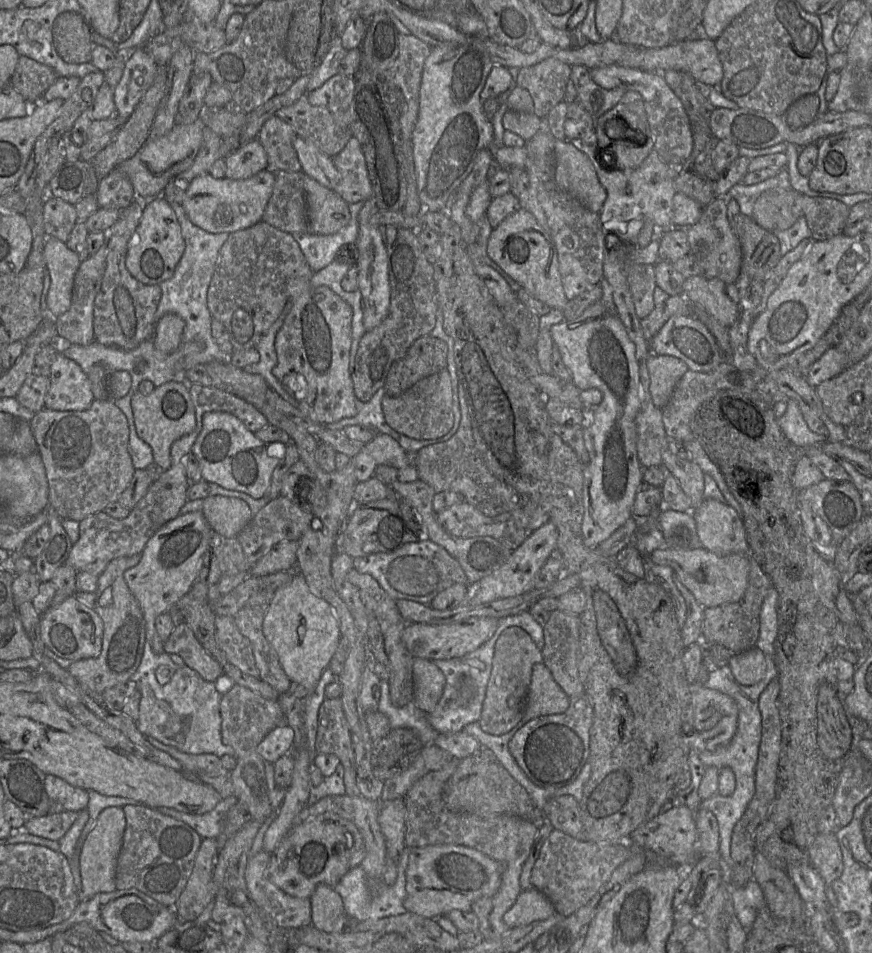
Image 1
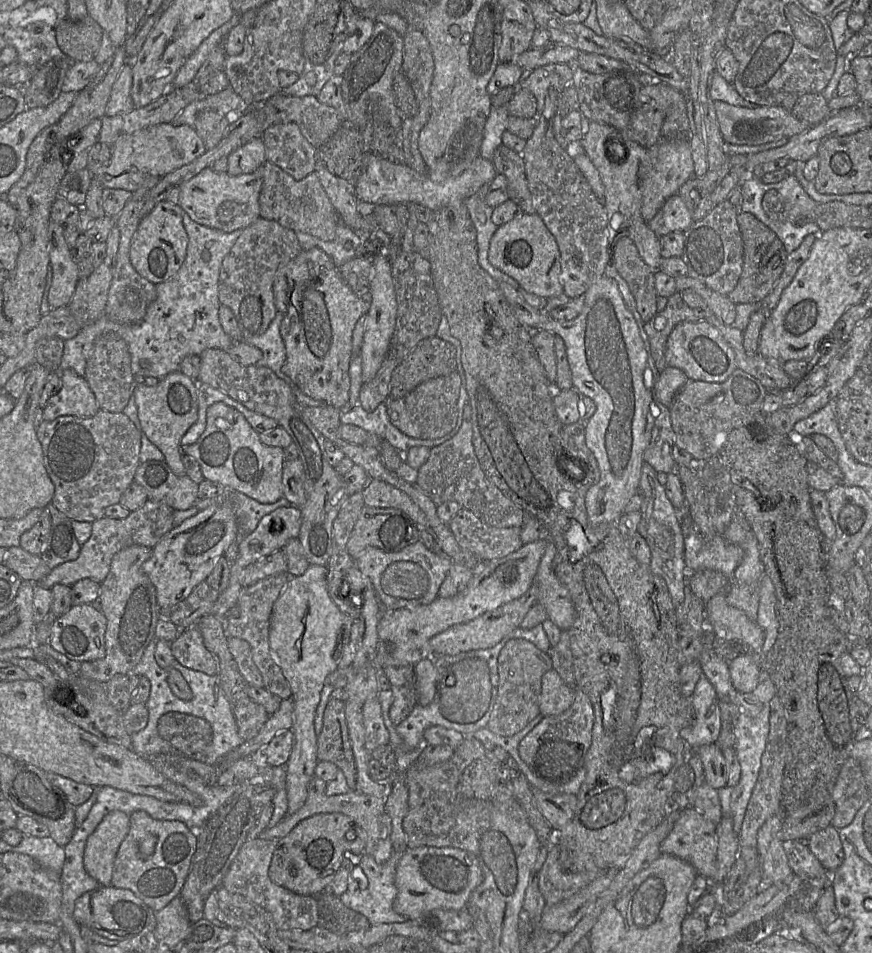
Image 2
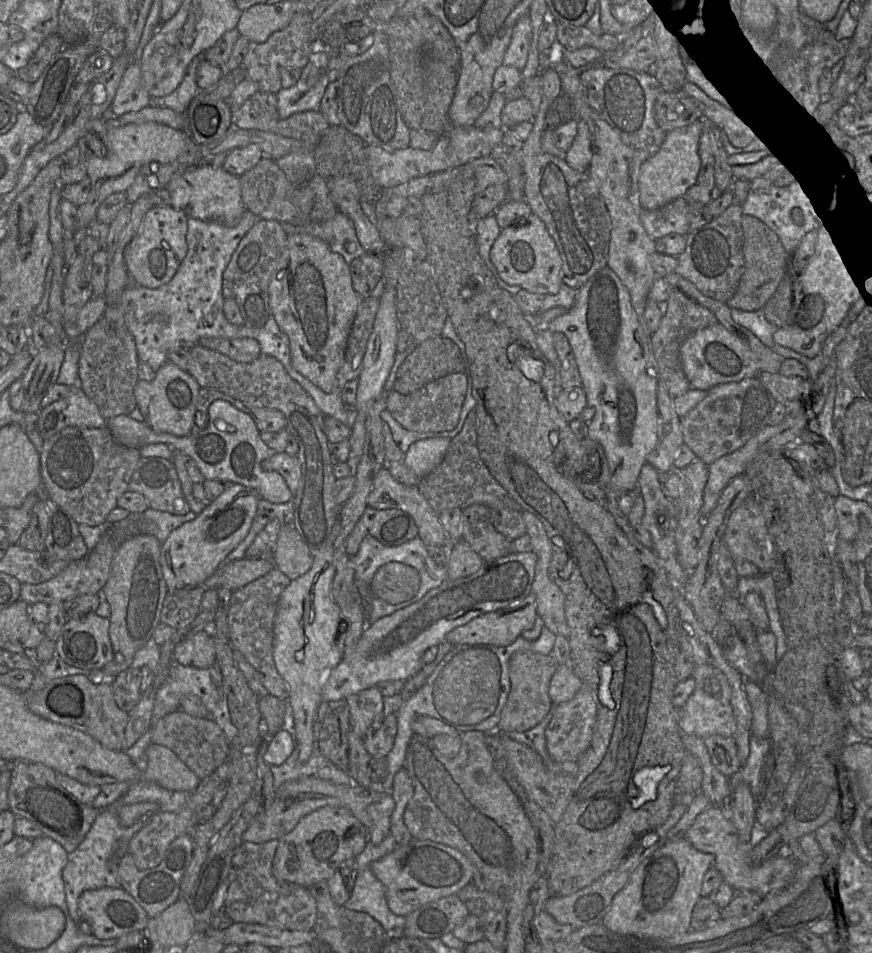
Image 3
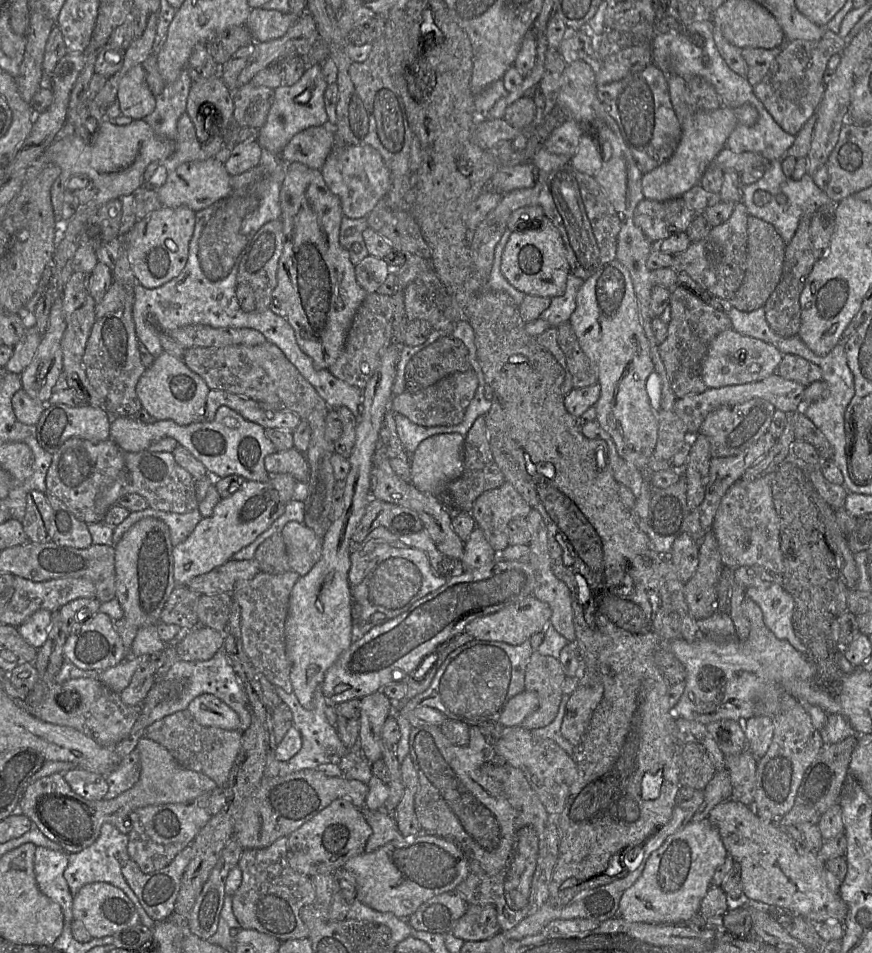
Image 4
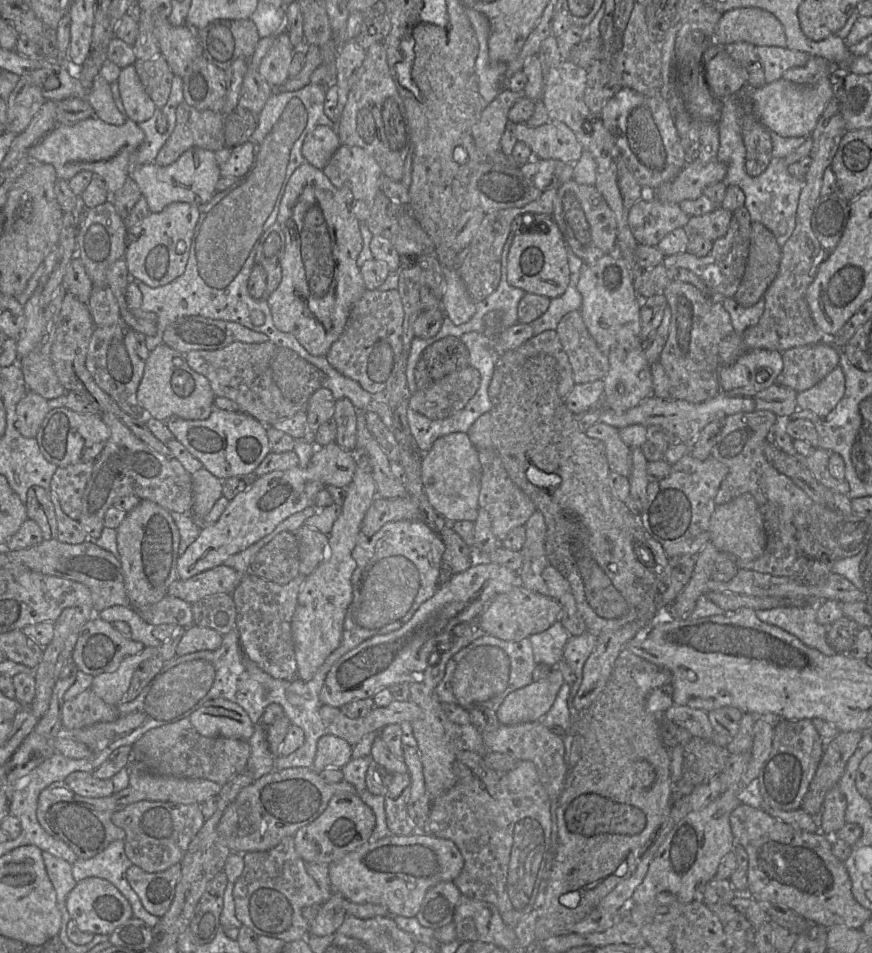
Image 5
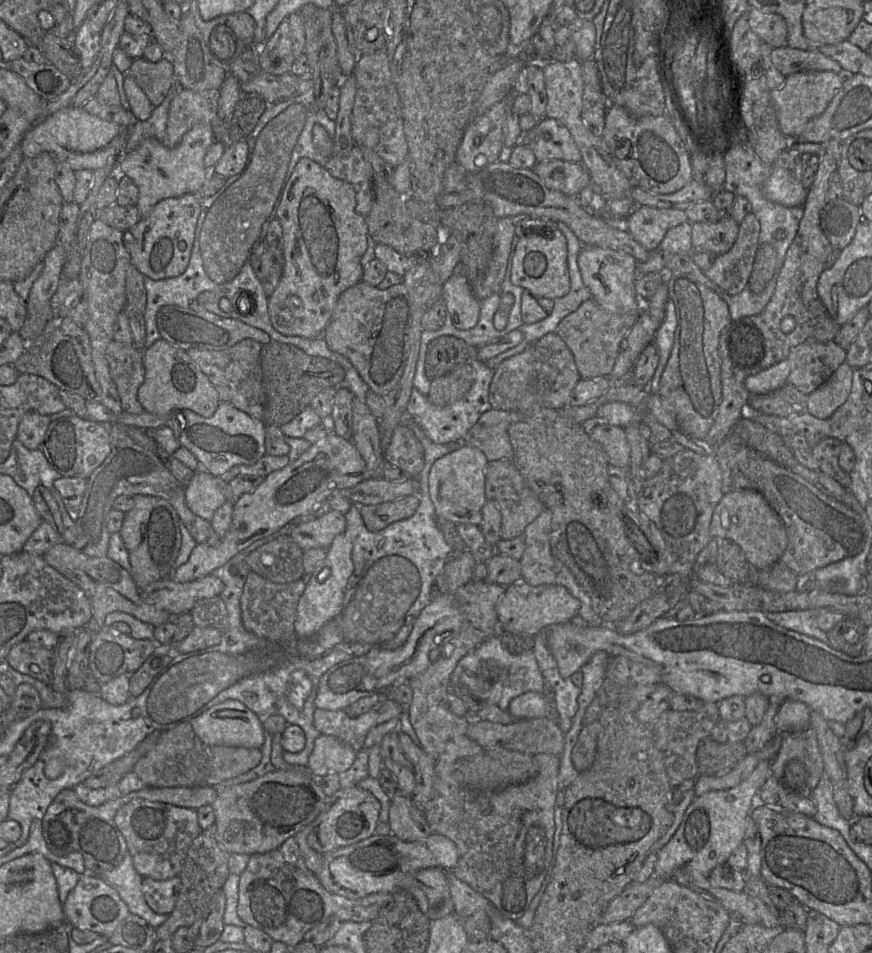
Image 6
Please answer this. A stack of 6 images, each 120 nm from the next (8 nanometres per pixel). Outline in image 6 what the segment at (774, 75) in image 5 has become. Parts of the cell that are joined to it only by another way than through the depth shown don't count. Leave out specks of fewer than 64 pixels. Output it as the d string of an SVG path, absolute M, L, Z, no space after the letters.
M789 46L772 48L770 57L774 66L785 76L807 71L833 71L838 74L843 69L837 61L821 52Z

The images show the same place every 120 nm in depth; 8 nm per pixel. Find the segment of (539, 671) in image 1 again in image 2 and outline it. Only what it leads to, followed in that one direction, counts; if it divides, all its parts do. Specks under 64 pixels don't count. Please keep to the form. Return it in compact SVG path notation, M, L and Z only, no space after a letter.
M554 669L545 672L541 679L539 715L563 713L573 704L576 692L577 688L567 685Z

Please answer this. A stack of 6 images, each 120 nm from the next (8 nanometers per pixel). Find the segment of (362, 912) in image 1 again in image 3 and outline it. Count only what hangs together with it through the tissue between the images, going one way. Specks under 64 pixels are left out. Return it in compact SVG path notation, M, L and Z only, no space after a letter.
M390 833L379 844L367 842L364 850L355 857L358 874L350 897L344 904L350 910L368 913L386 931L404 929L405 917L396 915L389 909L384 885L373 874L371 864L393 851L396 846L395 838Z

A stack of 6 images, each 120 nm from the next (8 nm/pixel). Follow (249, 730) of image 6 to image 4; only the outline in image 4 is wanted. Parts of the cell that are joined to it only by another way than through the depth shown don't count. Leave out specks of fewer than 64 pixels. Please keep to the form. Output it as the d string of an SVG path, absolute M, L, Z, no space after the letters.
M214 695L197 696L190 702L187 710L203 726L225 730L240 729L241 721L238 714Z

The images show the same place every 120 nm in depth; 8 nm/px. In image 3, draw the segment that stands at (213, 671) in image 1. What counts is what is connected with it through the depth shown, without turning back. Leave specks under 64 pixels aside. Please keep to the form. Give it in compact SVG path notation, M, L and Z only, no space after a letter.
M202 630L177 645L174 661L200 669L207 669L215 664L216 652L211 630Z

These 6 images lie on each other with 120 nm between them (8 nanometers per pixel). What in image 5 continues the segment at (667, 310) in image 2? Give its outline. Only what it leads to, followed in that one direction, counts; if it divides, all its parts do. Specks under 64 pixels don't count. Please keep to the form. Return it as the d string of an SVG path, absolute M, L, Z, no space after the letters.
M672 280L662 293L671 308L671 321L658 360L668 377L669 396L691 403L705 402L721 390L719 348L723 340L734 332L730 315L722 303L709 300L690 283Z

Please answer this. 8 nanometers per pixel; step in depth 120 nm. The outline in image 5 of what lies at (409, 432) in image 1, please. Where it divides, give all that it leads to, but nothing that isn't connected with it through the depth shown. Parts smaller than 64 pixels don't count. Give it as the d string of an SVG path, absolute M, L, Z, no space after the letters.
M468 366L411 395L408 407L430 420L451 417L463 409L480 387L479 371Z

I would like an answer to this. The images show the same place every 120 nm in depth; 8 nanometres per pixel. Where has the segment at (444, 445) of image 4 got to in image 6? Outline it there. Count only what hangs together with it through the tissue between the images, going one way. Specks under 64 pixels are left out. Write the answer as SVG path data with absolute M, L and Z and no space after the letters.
M463 442L458 449L437 459L428 476L429 495L436 517L443 517L455 524L469 523L479 526L482 522L482 508L485 495L485 472L488 459L476 447Z

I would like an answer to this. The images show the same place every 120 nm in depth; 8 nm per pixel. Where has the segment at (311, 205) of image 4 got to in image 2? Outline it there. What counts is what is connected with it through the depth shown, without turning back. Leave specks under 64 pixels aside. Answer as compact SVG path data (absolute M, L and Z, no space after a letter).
M319 248L302 250L296 257L281 266L274 278L273 293L277 311L283 315L280 324L280 334L286 348L283 373L309 397L345 410L349 401L352 334L357 320L366 314L370 304L366 304L353 292L333 259Z

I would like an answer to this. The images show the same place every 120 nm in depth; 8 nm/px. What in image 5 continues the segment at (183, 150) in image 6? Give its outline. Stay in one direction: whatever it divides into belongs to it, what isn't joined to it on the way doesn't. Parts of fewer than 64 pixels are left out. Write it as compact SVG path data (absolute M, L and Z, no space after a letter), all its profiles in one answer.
M193 147L167 166L160 166L155 162L132 166L129 176L146 198L150 212L157 213L173 202L187 202L197 206L206 204L216 193L216 184L221 174L215 152Z

